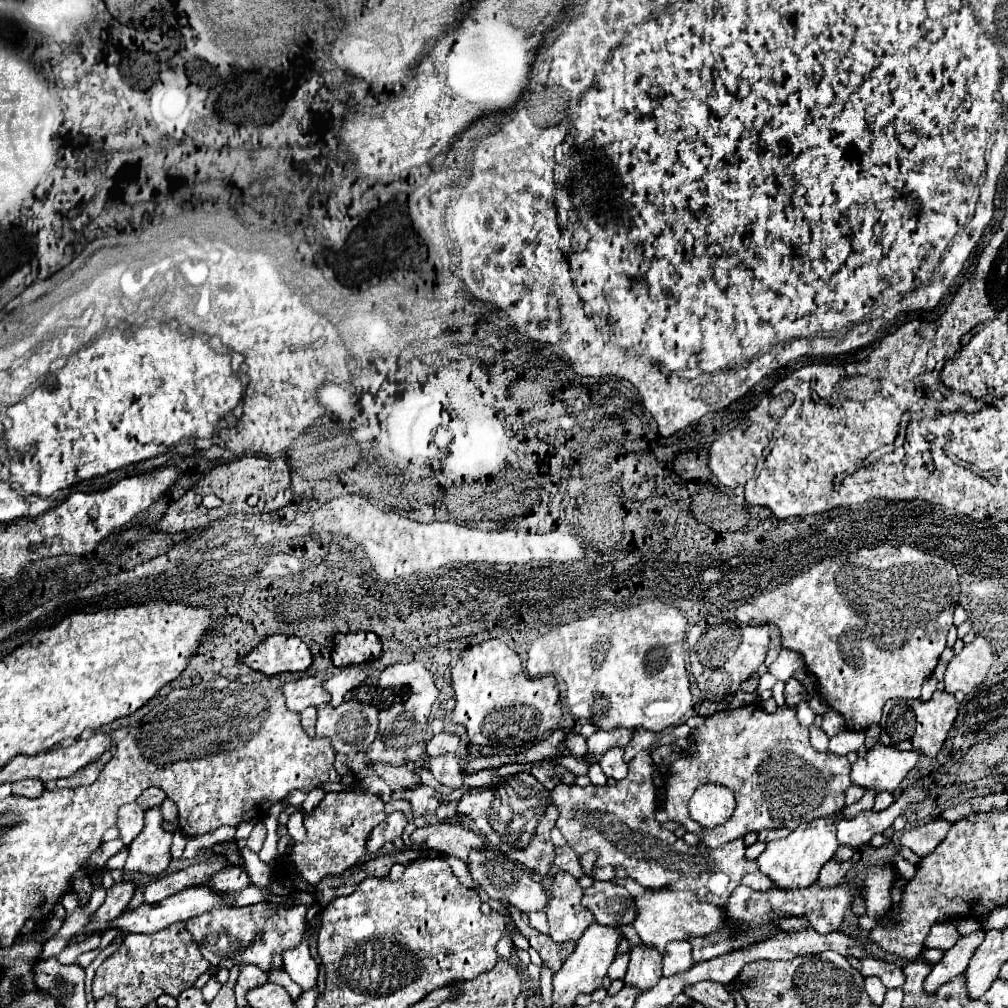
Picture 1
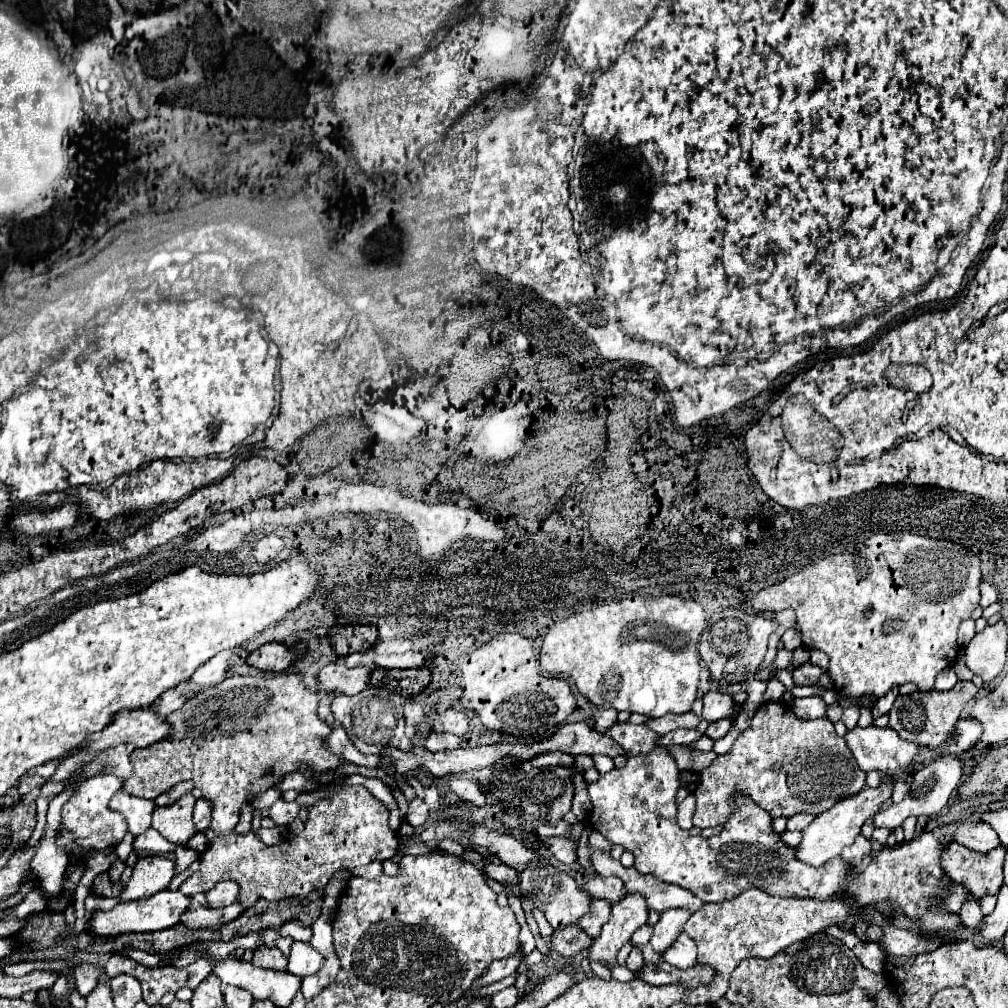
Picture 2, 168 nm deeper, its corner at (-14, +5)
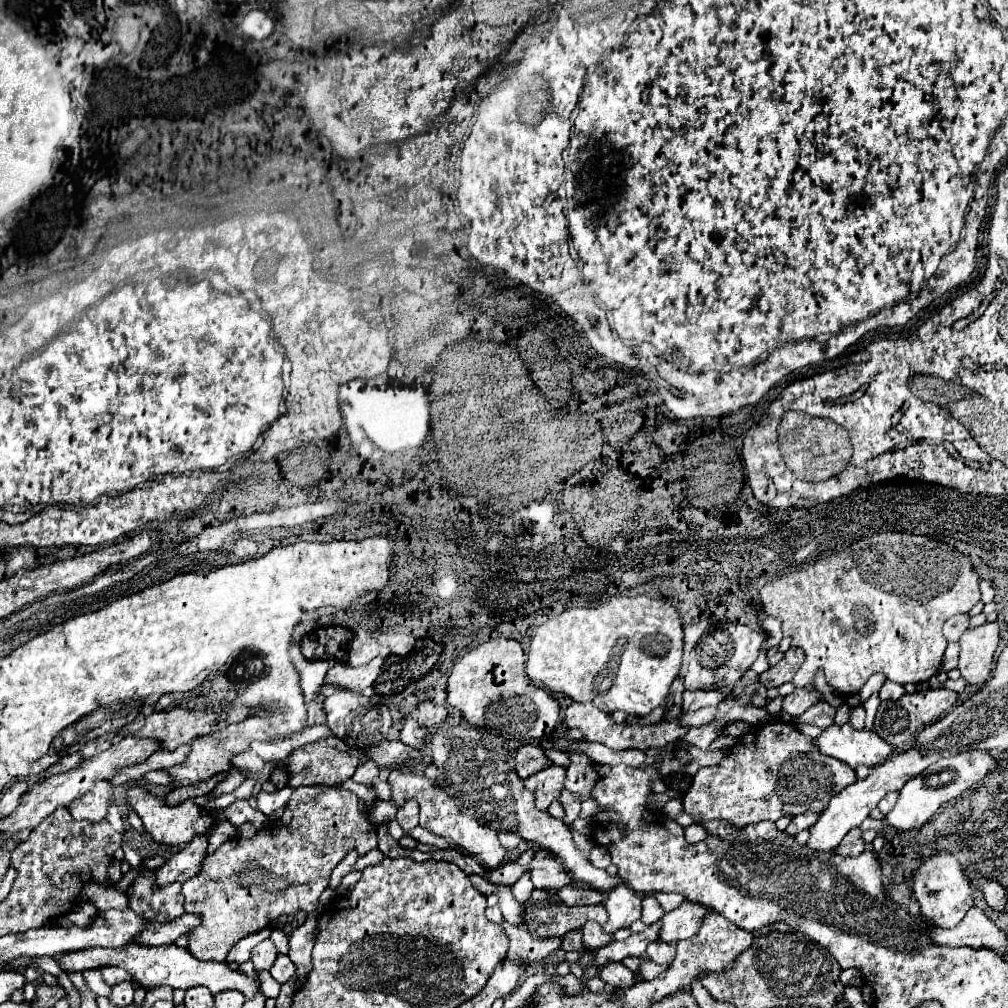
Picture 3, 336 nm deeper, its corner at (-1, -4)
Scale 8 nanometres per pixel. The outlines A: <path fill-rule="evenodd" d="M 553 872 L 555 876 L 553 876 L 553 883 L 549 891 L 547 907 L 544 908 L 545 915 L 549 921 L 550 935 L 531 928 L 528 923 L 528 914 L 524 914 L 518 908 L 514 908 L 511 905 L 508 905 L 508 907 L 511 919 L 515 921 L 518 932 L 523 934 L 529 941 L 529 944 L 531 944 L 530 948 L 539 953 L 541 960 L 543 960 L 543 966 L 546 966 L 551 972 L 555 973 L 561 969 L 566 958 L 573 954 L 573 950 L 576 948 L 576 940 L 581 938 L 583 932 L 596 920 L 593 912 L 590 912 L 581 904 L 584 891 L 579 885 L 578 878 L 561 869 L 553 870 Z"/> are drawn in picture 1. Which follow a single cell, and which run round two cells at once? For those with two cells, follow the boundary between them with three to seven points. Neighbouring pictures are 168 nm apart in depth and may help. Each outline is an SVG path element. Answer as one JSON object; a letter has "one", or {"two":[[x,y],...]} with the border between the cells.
{"A":{"two":[[550,935],[555,941],[575,941]]}}

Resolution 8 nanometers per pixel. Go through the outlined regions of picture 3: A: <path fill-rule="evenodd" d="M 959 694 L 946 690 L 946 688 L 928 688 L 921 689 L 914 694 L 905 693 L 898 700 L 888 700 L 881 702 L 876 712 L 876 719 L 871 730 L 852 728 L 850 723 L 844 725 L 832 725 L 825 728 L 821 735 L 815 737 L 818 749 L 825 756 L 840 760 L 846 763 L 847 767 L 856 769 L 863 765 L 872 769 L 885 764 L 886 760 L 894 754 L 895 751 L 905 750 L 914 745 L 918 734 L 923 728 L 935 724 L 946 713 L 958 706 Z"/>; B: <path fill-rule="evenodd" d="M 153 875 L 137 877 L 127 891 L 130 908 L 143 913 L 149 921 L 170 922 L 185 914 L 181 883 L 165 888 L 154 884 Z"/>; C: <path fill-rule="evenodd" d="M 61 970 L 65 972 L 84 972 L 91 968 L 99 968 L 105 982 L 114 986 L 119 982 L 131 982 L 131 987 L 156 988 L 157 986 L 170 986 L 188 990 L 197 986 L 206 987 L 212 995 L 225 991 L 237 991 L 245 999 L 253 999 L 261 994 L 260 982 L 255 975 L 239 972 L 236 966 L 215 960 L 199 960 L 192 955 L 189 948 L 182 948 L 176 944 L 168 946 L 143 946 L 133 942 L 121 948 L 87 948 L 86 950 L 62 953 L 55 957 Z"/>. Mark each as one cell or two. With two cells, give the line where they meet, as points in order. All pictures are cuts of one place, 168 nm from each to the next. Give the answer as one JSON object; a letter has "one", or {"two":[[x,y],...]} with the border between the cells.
{"A":{"two":[[872,730],[884,740],[894,751]]},"B":"one","C":{"two":[[100,969],[105,965],[121,967],[141,986]]}}

